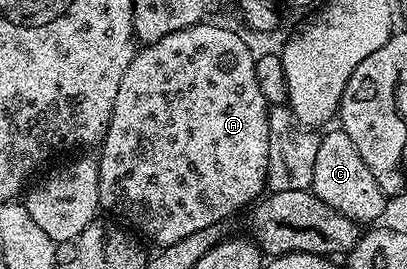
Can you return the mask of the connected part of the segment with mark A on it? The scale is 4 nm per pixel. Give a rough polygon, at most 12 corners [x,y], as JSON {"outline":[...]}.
{"outline":[[204,21],[135,52],[99,206],[159,247],[268,190],[256,56]]}

